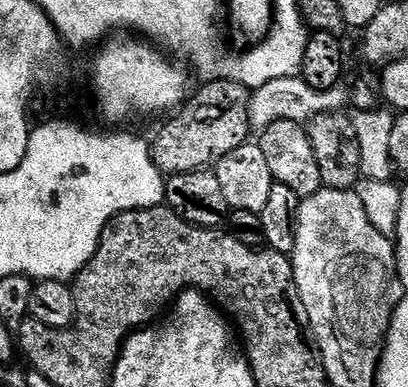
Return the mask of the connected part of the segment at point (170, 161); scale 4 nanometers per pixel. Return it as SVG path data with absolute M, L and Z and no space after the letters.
M230 78L213 79L203 86L169 118L173 119L157 133L156 140L151 140L152 160L165 177L215 168L226 153L234 153L234 149L249 142L248 106L252 100L249 88Z

